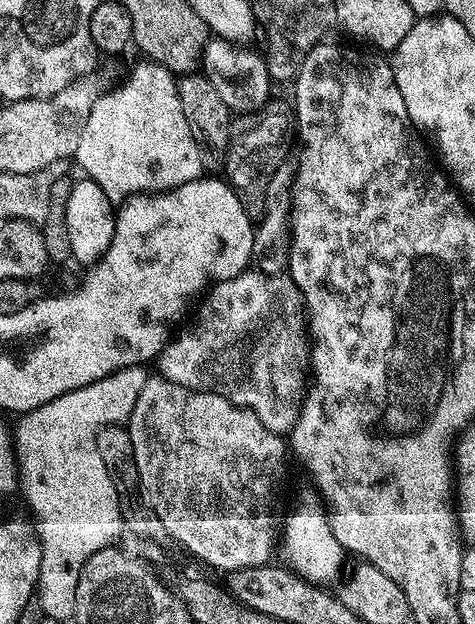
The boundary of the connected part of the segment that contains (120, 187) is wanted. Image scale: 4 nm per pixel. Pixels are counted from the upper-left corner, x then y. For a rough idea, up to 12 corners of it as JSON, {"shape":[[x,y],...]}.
{"shape":[[177,76],[105,90],[74,156],[113,201],[197,178]]}

